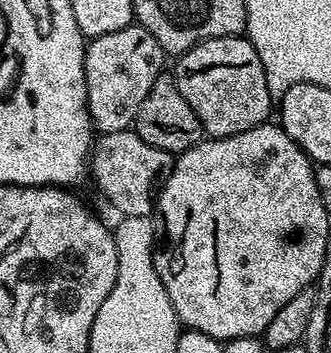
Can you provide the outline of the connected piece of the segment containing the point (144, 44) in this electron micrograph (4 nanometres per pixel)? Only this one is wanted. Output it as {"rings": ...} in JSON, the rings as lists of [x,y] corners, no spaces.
{"rings":[[[140,24],[127,28],[119,28],[119,32],[107,32],[107,36],[92,39],[85,47],[85,83],[87,84],[87,108],[94,127],[101,134],[110,134],[120,130],[130,129],[137,121],[139,104],[147,100],[147,92],[155,84],[155,80],[162,77],[167,55],[164,48]]]}

